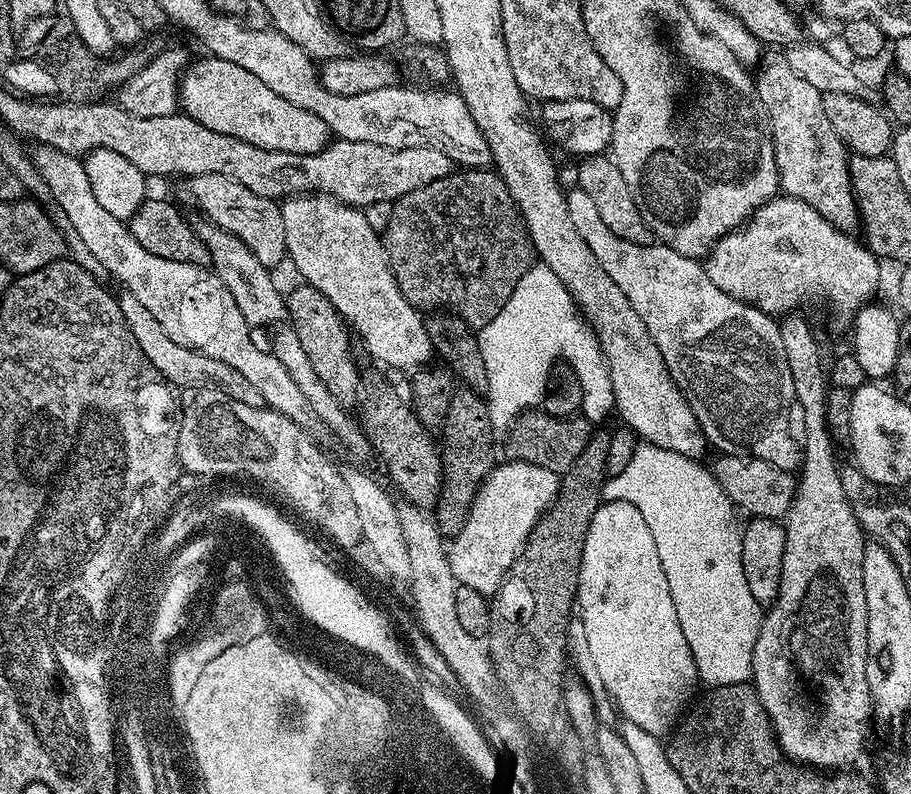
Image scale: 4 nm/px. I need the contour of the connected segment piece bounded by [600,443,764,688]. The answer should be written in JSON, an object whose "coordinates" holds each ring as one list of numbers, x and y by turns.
{"coordinates":[[641,443,636,449,636,458,631,460,622,470,622,474,608,476,601,490,601,501,621,500,638,506,642,518,646,518,646,526,650,526,650,534,654,534,654,546,658,550,658,562,662,562,662,574,666,574,666,582,670,582,670,598,674,598,674,610,678,610,678,622,682,626,682,634,686,634,686,642,690,646,690,654,694,658,696,675,705,685,717,688,731,684,747,684,752,678,752,659,754,658,754,642,758,642,758,630,764,621,762,606,750,594,750,586,746,582,746,574,742,570,742,524,736,521,738,509,732,500,722,490,722,486,714,478,707,467,703,468,700,460,691,460,682,454,674,454,674,450,662,450,653,444]]}

